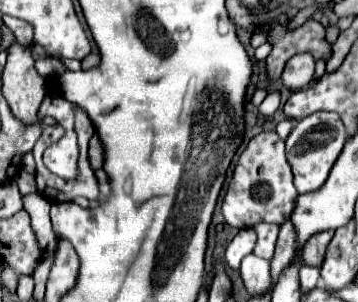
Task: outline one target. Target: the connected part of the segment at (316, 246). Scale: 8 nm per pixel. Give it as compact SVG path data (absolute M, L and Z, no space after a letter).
M325 231L315 239L309 239L307 247L303 247L303 263L309 267L321 267L325 259L325 249L331 239L333 239L333 231Z

